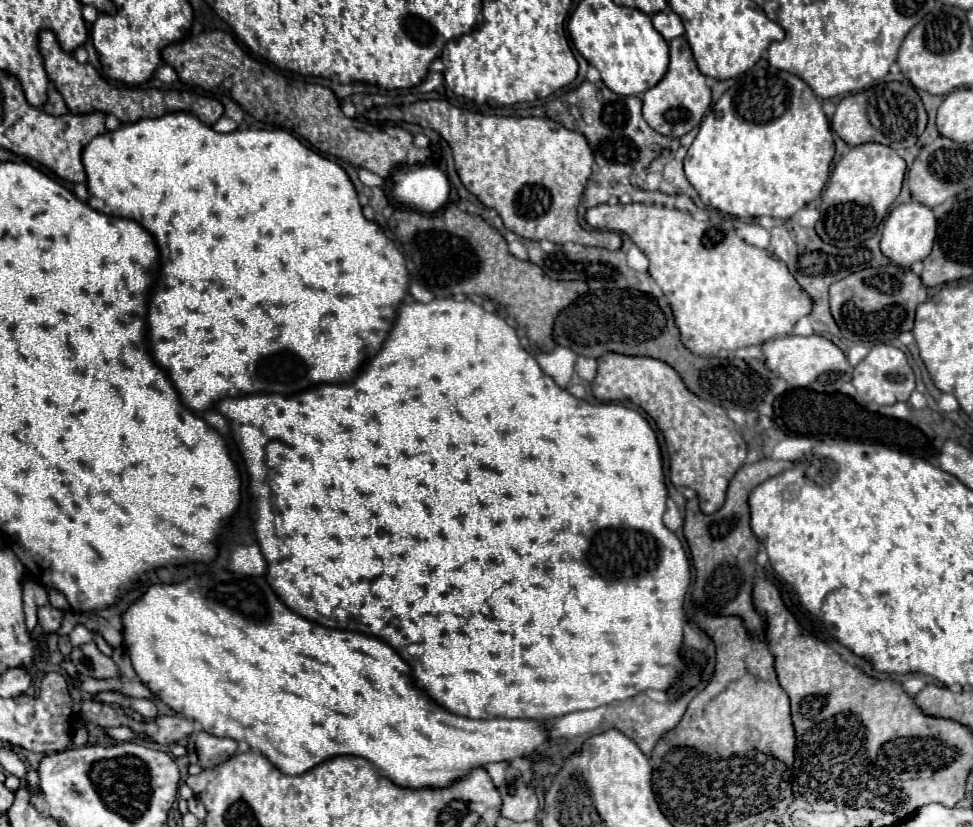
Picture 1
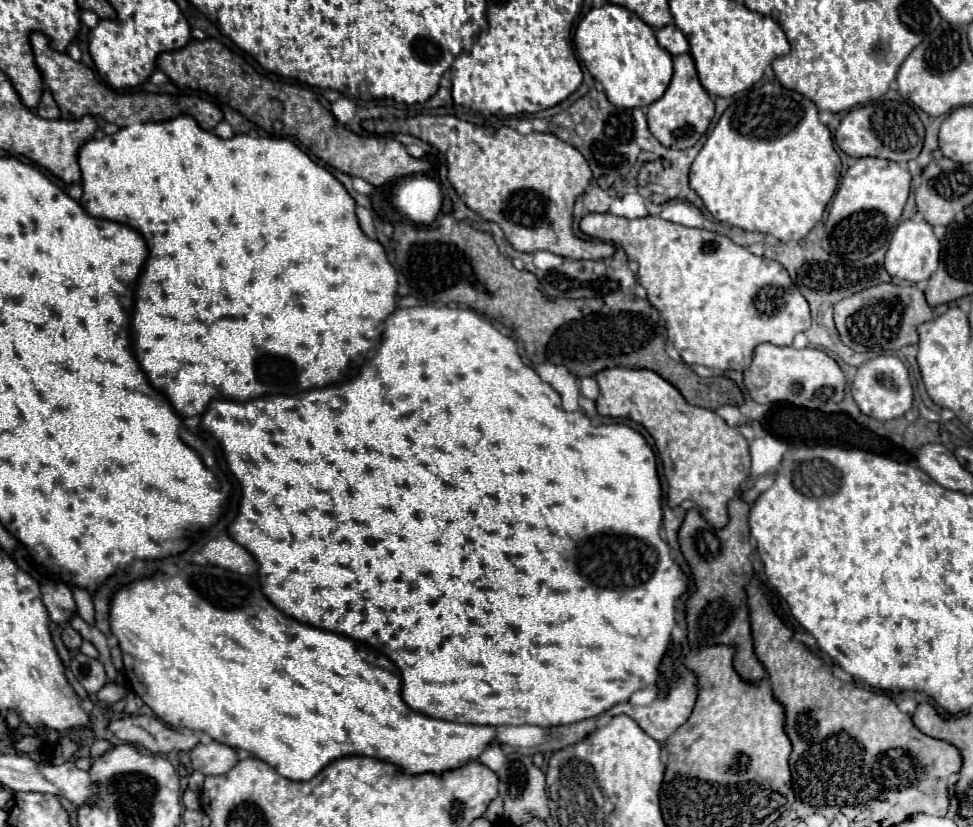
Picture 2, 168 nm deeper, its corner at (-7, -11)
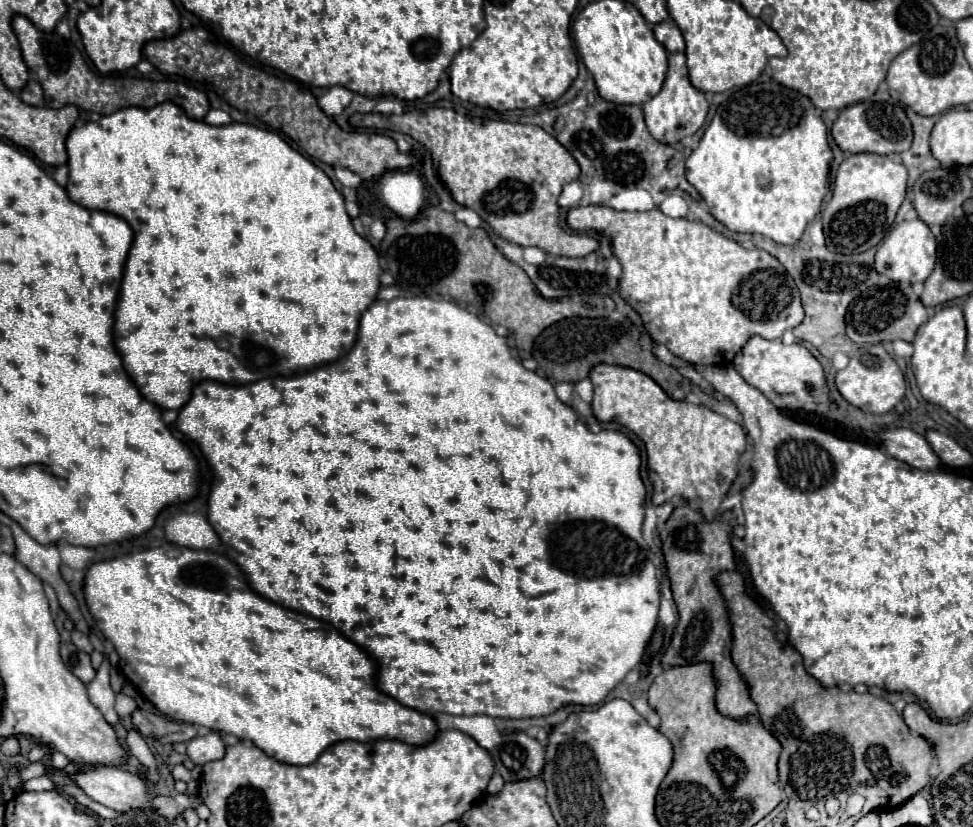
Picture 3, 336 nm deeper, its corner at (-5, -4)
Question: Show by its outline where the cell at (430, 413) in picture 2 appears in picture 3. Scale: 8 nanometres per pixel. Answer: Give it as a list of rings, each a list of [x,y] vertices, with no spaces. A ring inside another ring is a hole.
[[[396,297],[392,301],[376,299],[360,317],[356,345],[348,351],[346,357],[322,365],[310,373],[302,373],[298,377],[274,377],[274,379],[260,379],[248,385],[224,385],[216,381],[202,381],[194,385],[190,401],[180,409],[176,419],[176,429],[188,435],[189,439],[200,447],[204,457],[208,459],[210,469],[214,471],[214,485],[208,499],[208,521],[214,527],[216,535],[220,537],[222,545],[226,545],[226,557],[232,559],[244,573],[250,587],[292,611],[302,611],[310,617],[330,623],[336,627],[348,641],[356,643],[364,649],[376,663],[378,663],[378,689],[398,703],[418,709],[422,713],[450,713],[450,715],[488,715],[488,717],[510,717],[510,719],[524,719],[524,717],[542,717],[550,715],[566,703],[578,705],[596,705],[604,701],[604,697],[632,671],[644,655],[644,649],[654,633],[658,621],[658,607],[660,607],[660,591],[656,579],[656,567],[650,561],[650,547],[642,539],[642,521],[644,521],[644,483],[640,479],[640,453],[632,445],[632,441],[622,435],[620,431],[600,431],[592,433],[584,423],[576,423],[576,413],[572,407],[564,405],[550,385],[548,379],[538,377],[534,371],[528,371],[518,363],[506,345],[504,337],[498,337],[490,325],[480,321],[476,315],[468,313],[466,309],[458,307],[452,301],[444,299],[430,299],[430,297]]]

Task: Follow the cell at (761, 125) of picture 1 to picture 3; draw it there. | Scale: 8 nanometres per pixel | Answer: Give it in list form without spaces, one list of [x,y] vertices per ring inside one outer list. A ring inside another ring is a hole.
[[[764,81],[764,83],[752,83],[752,85],[746,85],[742,89],[736,89],[728,101],[724,101],[714,119],[710,121],[710,125],[706,127],[698,147],[692,151],[692,155],[686,159],[686,179],[688,183],[702,195],[702,199],[706,201],[710,213],[730,231],[736,231],[736,233],[758,233],[758,235],[764,235],[780,245],[794,245],[800,241],[806,225],[810,221],[814,221],[814,217],[820,213],[820,207],[822,207],[822,199],[824,195],[828,193],[828,171],[830,171],[830,163],[832,163],[832,151],[830,151],[830,145],[828,145],[828,131],[826,131],[826,125],[824,121],[820,119],[816,107],[810,103],[808,97],[800,95],[798,91],[792,91],[776,81]]]

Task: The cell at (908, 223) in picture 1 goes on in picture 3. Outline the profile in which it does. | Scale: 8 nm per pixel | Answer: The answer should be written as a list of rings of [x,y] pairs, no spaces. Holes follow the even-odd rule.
[[[920,219],[892,224],[876,251],[874,269],[892,281],[926,281],[936,263],[936,239]]]

